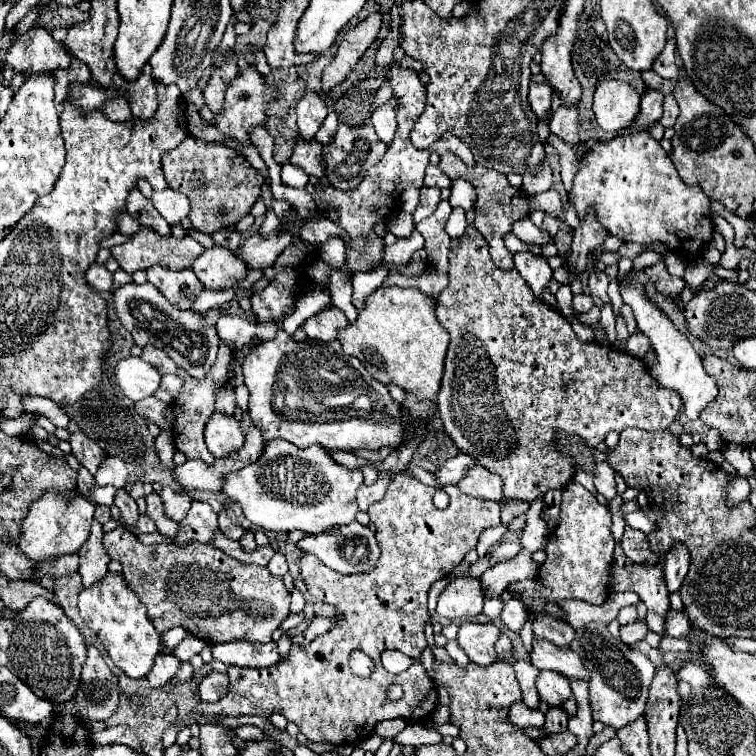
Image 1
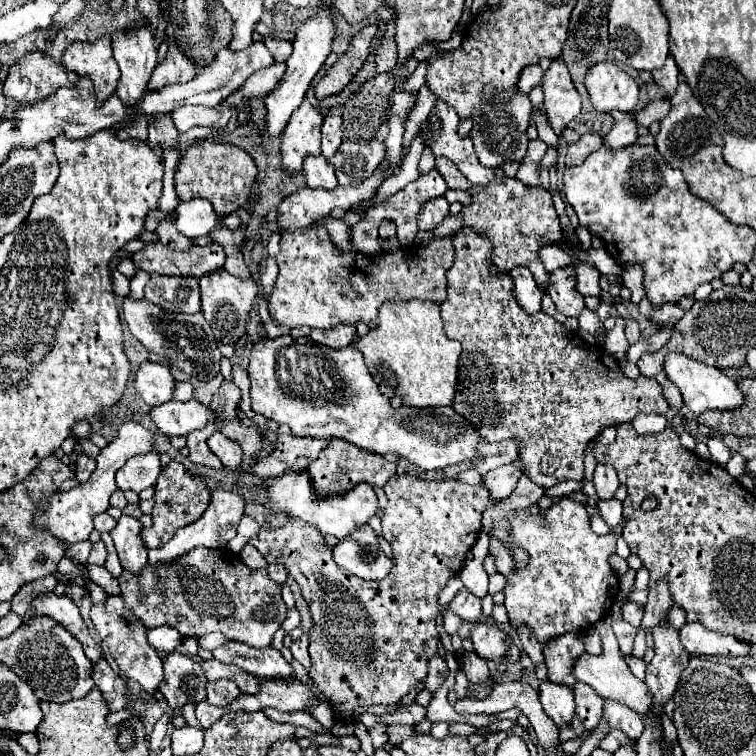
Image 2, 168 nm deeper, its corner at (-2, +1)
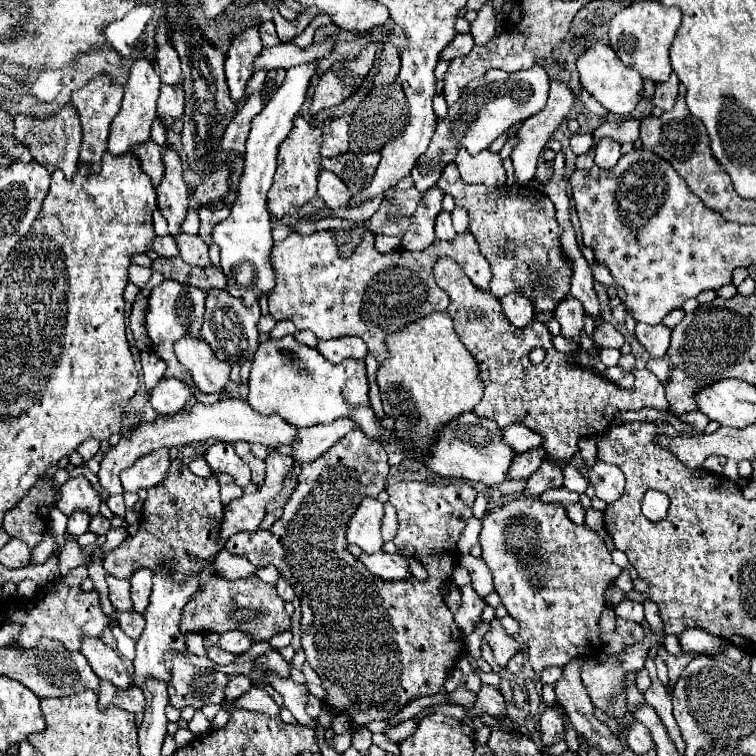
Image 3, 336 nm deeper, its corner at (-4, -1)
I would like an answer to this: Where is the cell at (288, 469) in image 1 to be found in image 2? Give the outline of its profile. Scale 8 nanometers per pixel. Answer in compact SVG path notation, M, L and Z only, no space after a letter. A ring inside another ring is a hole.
M289 470L289 474L267 480L265 486L267 486L267 496L269 496L267 506L273 512L283 512L285 516L295 516L305 522L313 522L317 528L321 528L321 532L331 534L337 540L343 540L357 528L367 526L369 520L377 514L377 496L373 488L365 484L357 484L353 492L347 492L343 496L329 496L325 500L319 500L311 488L311 478L305 472Z

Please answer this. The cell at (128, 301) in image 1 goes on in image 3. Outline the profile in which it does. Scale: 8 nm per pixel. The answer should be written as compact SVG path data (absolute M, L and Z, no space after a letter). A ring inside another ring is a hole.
M193 336L177 340L175 356L189 370L191 380L201 392L223 392L227 386L231 366L225 364L225 360L219 360L205 340Z

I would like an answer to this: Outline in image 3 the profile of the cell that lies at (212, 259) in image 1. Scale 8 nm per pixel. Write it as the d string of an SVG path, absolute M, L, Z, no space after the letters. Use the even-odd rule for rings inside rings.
M211 290L209 296L205 298L205 322L201 328L201 336L209 342L219 360L227 360L231 366L243 364L245 360L253 358L259 346L259 332L257 332L259 316L261 316L259 302L247 308L243 300L231 296L227 290Z

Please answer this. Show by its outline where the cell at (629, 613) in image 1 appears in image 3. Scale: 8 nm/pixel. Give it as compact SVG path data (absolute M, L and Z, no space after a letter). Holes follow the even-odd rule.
M623 600L621 604L617 604L615 608L615 614L623 620L631 620L631 622L637 622L641 624L645 620L645 612L643 612L643 604L639 602L633 602L633 600Z

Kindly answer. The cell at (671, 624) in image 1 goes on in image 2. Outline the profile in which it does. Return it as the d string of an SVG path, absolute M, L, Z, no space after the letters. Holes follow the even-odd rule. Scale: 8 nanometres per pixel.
M685 624L679 632L681 644L689 654L707 654L707 656L745 656L749 654L749 644L739 642L737 638L723 636L719 632L707 630L703 624Z

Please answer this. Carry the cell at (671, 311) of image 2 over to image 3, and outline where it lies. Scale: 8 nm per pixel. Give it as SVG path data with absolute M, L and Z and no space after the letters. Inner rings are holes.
M639 322L637 328L635 328L635 336L647 348L647 352L651 354L651 358L661 358L665 354L665 350L669 348L671 328L667 328L665 324L649 326L649 324L641 324Z

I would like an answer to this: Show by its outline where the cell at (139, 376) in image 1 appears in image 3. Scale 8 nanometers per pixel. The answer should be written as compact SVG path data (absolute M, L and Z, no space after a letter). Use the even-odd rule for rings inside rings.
M161 378L157 386L151 390L151 406L157 414L175 414L183 410L191 390L187 384L175 378Z

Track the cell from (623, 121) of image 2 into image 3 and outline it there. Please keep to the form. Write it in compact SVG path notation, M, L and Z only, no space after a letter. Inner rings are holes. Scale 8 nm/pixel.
M603 138L597 144L597 154L595 154L595 164L599 168L613 168L617 164L621 156L621 144L611 140L611 138Z

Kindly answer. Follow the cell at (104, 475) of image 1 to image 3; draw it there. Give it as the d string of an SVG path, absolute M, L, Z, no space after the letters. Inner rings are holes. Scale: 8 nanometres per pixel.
M167 448L151 452L139 458L131 468L121 472L121 484L127 492L149 490L151 486L159 484L165 478L169 464L171 464L171 458L169 458Z

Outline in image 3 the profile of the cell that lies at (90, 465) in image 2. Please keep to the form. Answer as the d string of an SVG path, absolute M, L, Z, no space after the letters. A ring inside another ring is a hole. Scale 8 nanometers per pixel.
M75 476L61 486L61 498L57 502L57 508L67 516L75 510L85 510L91 516L95 516L99 512L99 504L101 498L93 490L91 482L85 476Z

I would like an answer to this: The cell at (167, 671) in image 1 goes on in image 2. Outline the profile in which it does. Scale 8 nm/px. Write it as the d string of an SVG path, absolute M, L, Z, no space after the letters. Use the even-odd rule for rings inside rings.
M171 652L163 662L163 670L165 678L159 686L159 692L165 696L171 708L181 708L187 702L197 704L207 700L207 678L197 660L179 652Z

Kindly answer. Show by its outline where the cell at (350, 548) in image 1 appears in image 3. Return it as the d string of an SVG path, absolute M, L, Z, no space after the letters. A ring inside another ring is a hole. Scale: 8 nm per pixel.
M361 552L361 556L357 560L363 562L363 566L371 574L375 574L377 578L383 578L383 580L405 580L411 576L411 572L407 570L405 558L399 554L387 554L387 552L365 554L365 552Z

